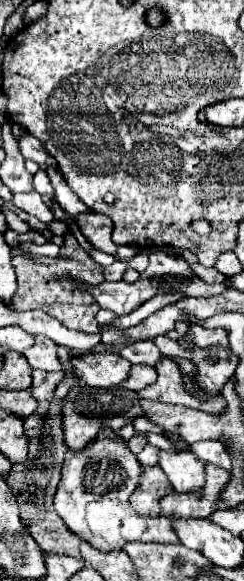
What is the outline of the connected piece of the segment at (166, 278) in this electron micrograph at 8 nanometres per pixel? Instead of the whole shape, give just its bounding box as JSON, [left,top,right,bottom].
[88,248,226,316]

